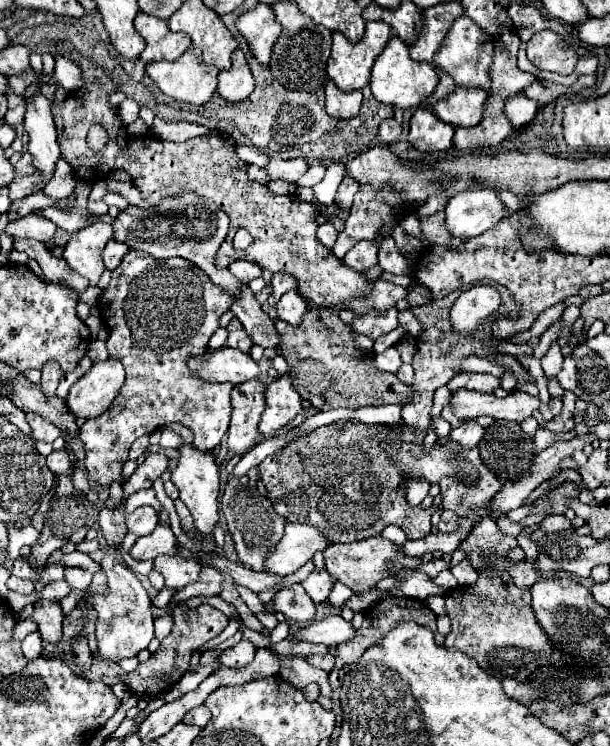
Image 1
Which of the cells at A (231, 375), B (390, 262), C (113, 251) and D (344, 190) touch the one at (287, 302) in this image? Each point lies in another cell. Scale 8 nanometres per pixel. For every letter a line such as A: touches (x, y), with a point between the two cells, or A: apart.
A: apart
B: apart
C: apart
D: apart

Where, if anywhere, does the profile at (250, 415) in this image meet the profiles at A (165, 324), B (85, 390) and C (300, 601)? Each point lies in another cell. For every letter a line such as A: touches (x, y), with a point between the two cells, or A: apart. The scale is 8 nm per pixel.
A: touches (230, 412)
B: apart
C: apart

